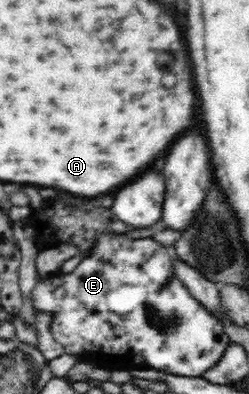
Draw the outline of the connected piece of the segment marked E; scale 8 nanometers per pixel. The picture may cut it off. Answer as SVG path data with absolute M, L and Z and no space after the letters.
M101 234L95 252L70 273L56 273L38 281L31 292L34 310L51 312L51 333L65 349L81 362L114 370L139 369L142 366L183 377L201 377L215 366L232 343L221 321L203 306L174 275L178 255L151 237L125 240L121 234Z

